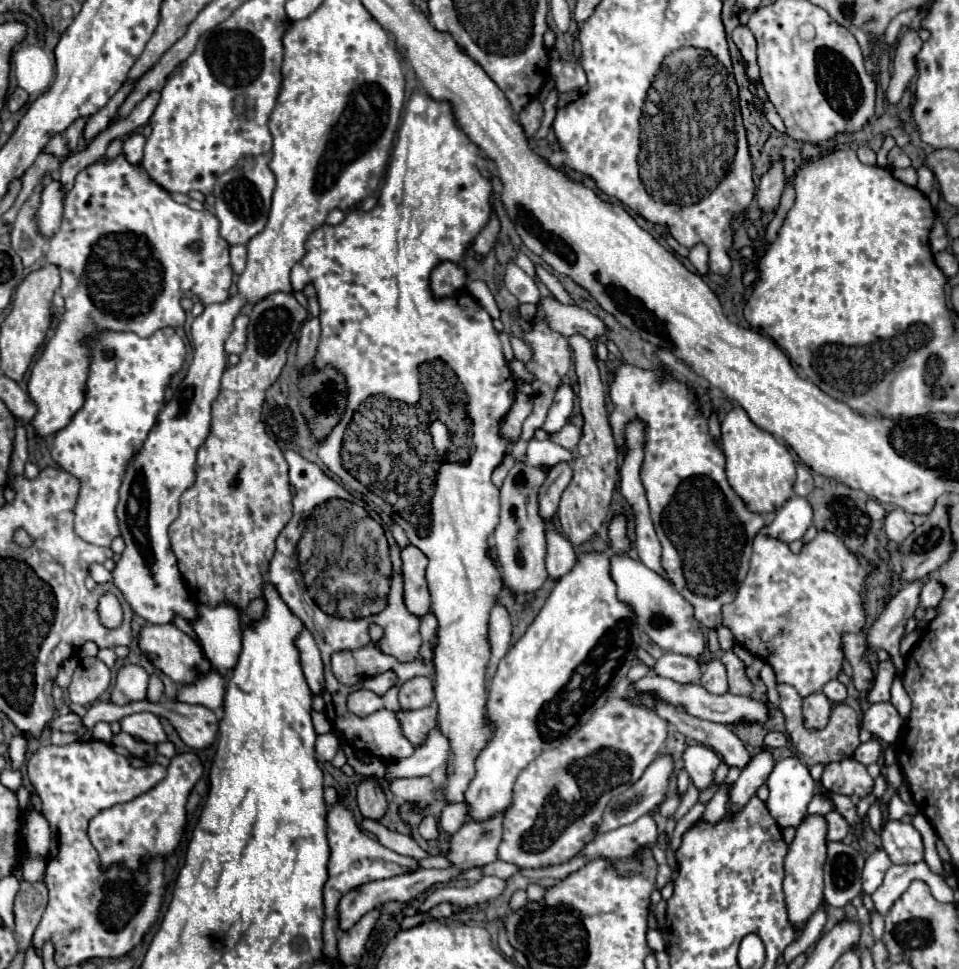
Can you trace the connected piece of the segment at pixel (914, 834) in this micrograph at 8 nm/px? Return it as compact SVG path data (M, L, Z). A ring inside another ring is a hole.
M888 820L886 822L886 826L882 828L882 846L894 864L914 864L916 860L924 860L924 848L922 848L920 832L912 824L904 824L900 820Z

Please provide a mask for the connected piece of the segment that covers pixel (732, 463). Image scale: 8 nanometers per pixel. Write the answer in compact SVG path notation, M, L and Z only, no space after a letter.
M734 408L726 414L722 422L722 452L726 456L726 474L730 486L748 504L752 512L770 514L788 496L792 496L792 486L796 478L794 460L784 444L780 444L772 434L760 430L742 408Z

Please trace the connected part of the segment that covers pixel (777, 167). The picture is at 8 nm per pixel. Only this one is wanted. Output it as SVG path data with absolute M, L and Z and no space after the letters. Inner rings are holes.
M776 158L770 166L770 170L762 176L756 192L756 202L764 212L774 212L778 208L782 190L786 186L786 174L784 174L784 160Z

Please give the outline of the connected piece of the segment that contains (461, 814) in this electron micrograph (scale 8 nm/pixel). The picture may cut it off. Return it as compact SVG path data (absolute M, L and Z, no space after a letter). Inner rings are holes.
M464 802L460 804L446 804L442 814L440 814L440 828L448 834L454 834L464 822L468 820L468 806Z

